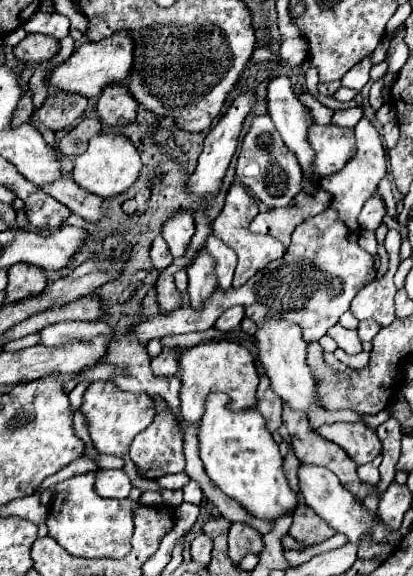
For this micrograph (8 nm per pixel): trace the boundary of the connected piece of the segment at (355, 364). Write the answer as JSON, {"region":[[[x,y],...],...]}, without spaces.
{"region":[[[336,349],[334,351],[334,355],[336,355],[336,359],[338,361],[342,361],[344,365],[348,365],[348,367],[352,367],[352,369],[360,369],[360,367],[366,367],[368,365],[368,359],[370,359],[370,355],[368,353],[356,353],[356,355],[348,355],[346,351],[342,351],[342,349]]]}

